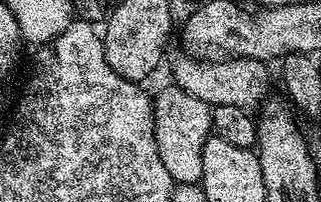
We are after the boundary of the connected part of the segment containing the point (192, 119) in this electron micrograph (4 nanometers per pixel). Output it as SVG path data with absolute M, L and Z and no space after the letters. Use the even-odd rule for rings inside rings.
M176 84L163 87L157 98L155 94L152 104L154 144L157 145L163 168L167 168L174 183L200 183L203 176L203 148L213 128L211 107Z

